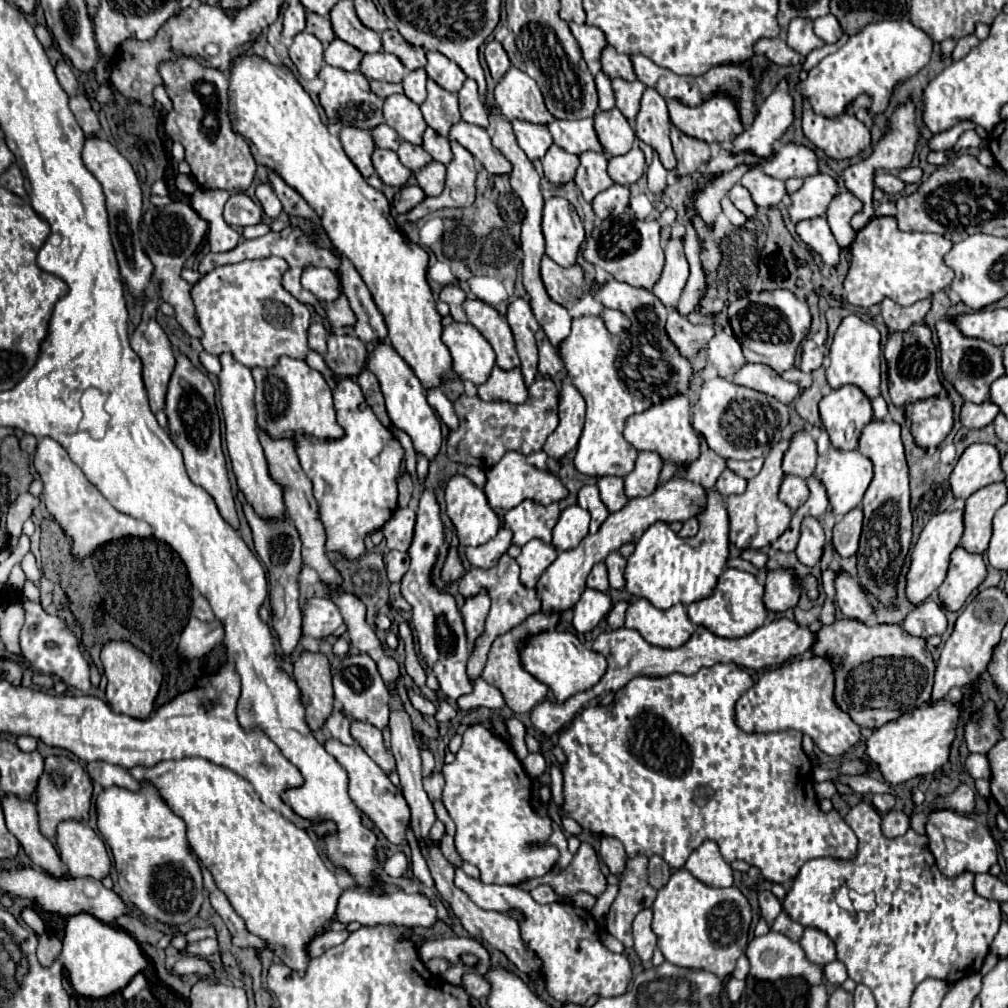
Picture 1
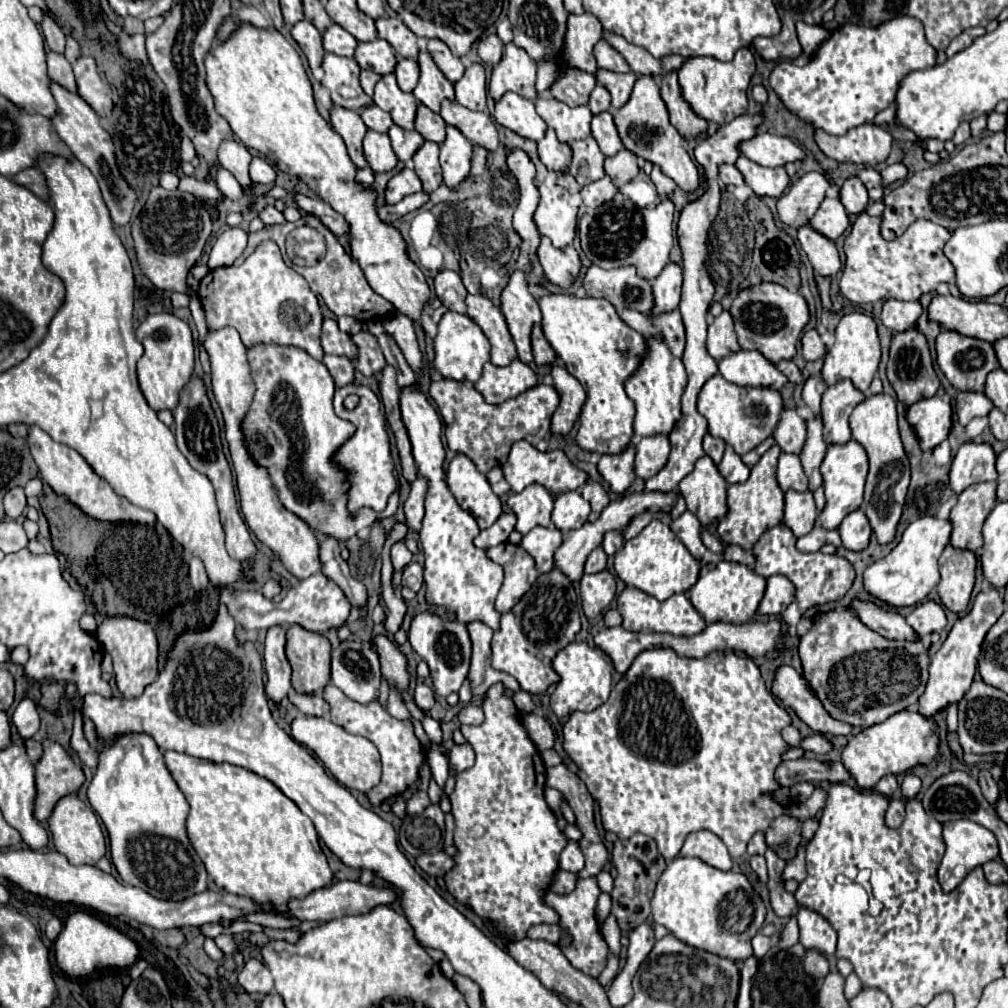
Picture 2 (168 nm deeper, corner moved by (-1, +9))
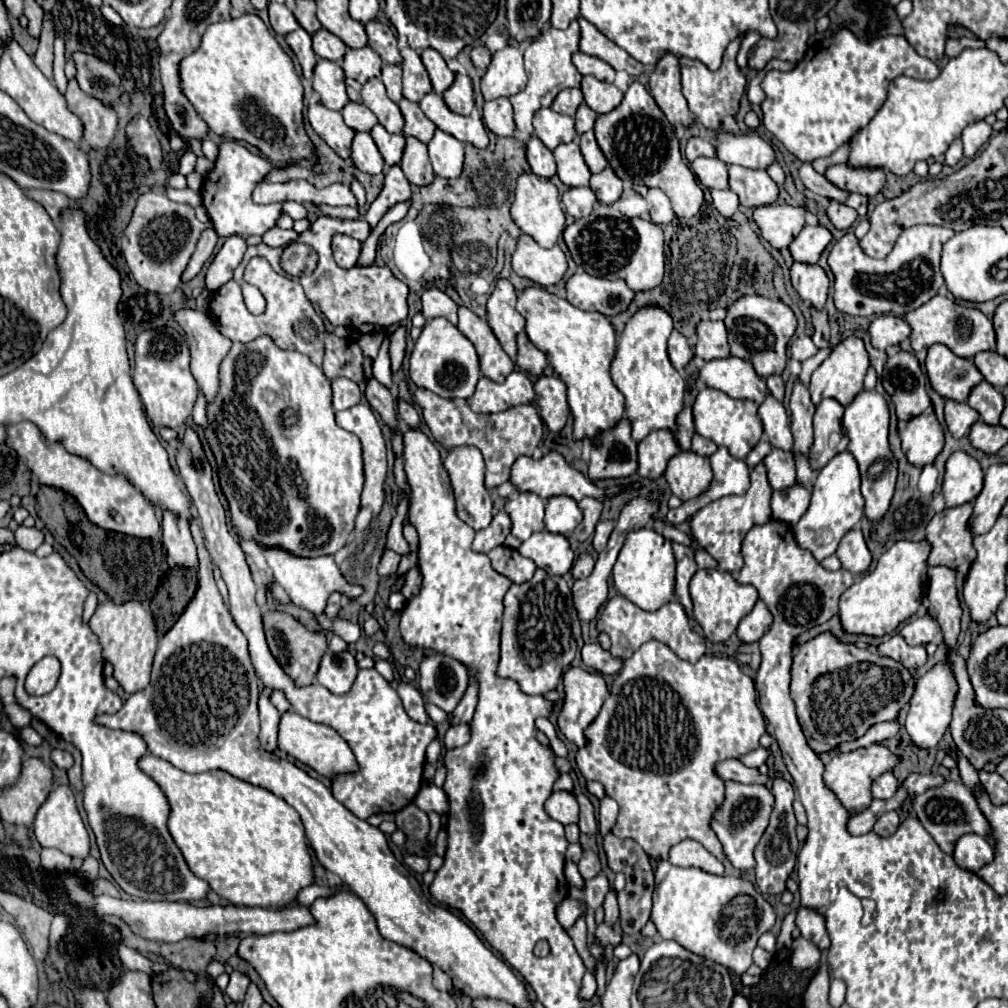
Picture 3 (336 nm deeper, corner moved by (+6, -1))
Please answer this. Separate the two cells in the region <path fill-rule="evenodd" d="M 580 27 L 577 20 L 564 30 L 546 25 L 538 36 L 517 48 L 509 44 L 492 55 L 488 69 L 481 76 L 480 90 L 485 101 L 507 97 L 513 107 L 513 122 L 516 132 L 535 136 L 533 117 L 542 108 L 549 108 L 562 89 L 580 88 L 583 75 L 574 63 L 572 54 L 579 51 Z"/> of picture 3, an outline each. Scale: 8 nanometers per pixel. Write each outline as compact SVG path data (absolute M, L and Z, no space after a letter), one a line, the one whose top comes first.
M574 20L564 30L546 25L538 36L524 45L523 61L528 82L521 93L509 98L513 107L513 122L516 132L520 131L530 138L535 136L534 114L542 108L549 108L562 89L580 88L583 75L580 75L572 63L572 54L579 51L579 42L580 27L578 21Z
M509 44L492 55L488 69L481 76L480 90L485 101L510 98L521 93L528 82L523 61L523 47Z

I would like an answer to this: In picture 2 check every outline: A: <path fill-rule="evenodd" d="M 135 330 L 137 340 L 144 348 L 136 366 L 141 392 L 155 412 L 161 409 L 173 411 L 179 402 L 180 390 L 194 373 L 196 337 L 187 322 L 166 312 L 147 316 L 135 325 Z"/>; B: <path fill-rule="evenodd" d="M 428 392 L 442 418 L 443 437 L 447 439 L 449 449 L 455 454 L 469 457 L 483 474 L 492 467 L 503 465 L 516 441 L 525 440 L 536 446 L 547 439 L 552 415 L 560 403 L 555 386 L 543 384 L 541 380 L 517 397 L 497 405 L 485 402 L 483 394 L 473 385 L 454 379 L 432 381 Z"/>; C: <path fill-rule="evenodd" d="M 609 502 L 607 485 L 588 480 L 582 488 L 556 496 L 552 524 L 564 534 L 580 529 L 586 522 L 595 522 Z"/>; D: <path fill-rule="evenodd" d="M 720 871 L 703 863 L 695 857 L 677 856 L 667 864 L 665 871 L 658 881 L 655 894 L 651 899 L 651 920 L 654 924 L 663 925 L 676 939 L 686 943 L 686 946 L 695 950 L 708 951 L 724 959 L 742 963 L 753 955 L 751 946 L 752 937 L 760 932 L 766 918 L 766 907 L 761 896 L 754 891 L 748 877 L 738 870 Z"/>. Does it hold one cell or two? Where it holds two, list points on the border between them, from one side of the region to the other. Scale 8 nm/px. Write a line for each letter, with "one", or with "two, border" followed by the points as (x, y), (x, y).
A: one
B: one
C: two, border (579, 489), (581, 496), (590, 507), (587, 517), (588, 521)
D: one

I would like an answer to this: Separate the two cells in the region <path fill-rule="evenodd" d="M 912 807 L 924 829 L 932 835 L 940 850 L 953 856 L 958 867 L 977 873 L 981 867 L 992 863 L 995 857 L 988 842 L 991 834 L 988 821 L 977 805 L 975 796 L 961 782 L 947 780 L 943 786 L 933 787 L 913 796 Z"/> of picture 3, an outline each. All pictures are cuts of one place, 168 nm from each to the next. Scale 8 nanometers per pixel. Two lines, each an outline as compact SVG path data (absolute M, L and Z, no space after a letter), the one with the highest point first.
M948 779L943 786L933 787L924 793L915 794L912 807L916 811L917 819L932 835L940 850L950 856L953 856L956 842L960 836L975 833L987 838L991 834L988 821L980 811L975 796L961 782Z
M975 833L960 836L953 852L956 865L974 873L984 865L992 863L994 857L993 847L988 842L988 837Z

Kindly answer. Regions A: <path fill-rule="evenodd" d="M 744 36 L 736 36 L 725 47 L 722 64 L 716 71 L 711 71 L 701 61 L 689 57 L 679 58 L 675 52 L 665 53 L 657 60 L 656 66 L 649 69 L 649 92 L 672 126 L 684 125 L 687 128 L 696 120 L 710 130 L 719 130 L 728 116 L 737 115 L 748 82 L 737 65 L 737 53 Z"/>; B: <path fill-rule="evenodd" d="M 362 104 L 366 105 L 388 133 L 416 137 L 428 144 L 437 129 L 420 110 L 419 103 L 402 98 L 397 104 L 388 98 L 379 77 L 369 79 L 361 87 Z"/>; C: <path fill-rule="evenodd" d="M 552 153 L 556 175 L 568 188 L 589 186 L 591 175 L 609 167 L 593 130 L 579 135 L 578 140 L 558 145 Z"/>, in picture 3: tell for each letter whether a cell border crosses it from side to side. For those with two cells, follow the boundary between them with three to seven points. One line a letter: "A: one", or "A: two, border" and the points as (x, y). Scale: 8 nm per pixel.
A: two, border (679, 58), (680, 90), (694, 119)
B: two, border (397, 103), (397, 107), (403, 117), (403, 133)
C: two, border (578, 140), (580, 154), (587, 169), (592, 174)

